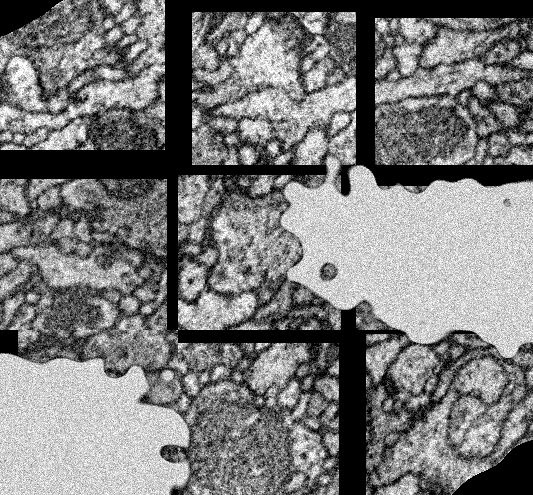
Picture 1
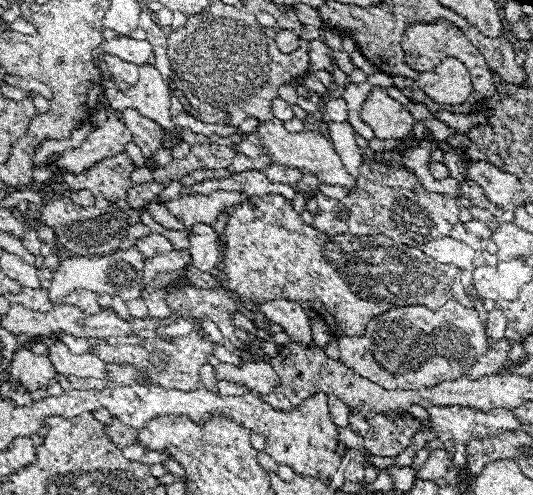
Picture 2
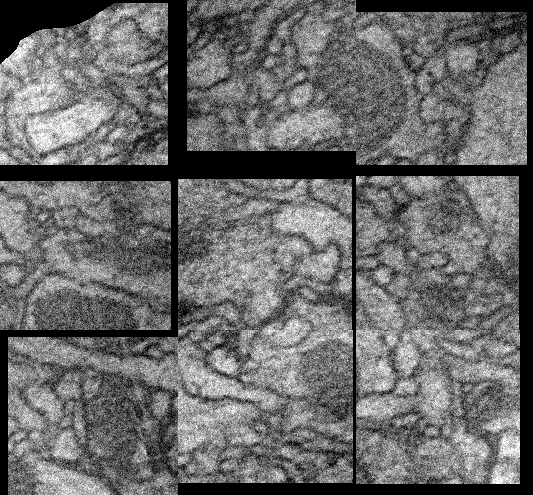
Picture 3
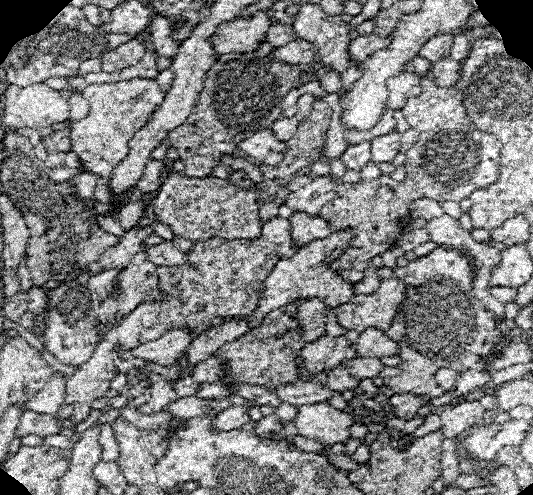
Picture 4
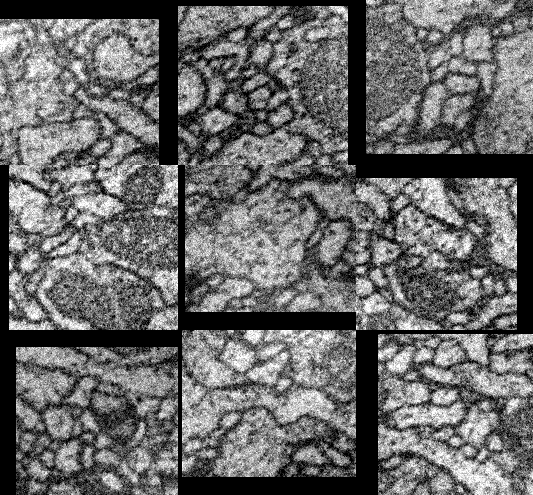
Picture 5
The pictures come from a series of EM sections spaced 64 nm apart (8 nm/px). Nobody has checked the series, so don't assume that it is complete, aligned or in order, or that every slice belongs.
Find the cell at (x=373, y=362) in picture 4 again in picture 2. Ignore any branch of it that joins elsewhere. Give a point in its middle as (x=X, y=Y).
(x=334, y=111)

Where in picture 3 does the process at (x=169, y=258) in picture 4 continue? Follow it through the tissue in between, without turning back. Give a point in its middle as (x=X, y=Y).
(x=102, y=325)

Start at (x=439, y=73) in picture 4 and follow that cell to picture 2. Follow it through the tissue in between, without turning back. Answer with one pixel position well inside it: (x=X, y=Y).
(x=93, y=231)

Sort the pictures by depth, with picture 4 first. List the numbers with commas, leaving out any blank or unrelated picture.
4, 3, 1, 5, 2

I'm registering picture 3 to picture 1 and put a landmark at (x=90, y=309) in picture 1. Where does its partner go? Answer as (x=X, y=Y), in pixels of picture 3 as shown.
(x=419, y=289)

